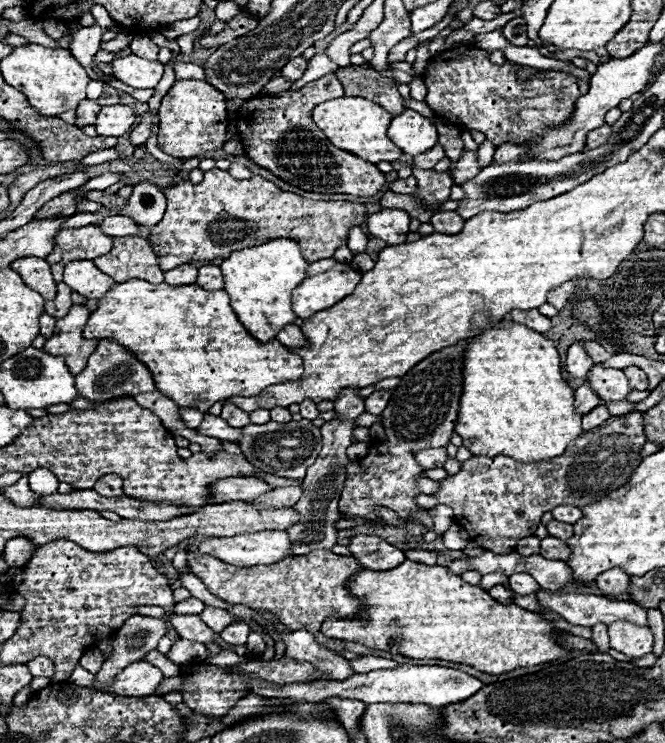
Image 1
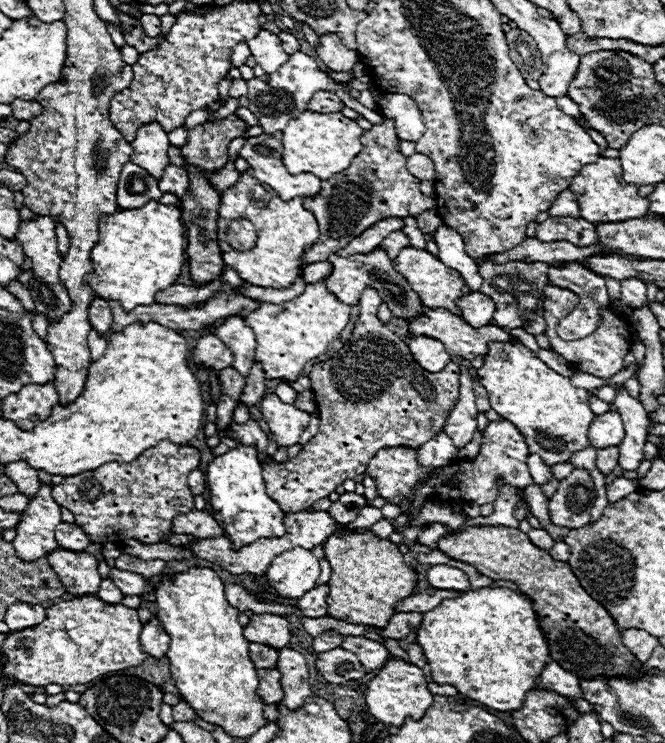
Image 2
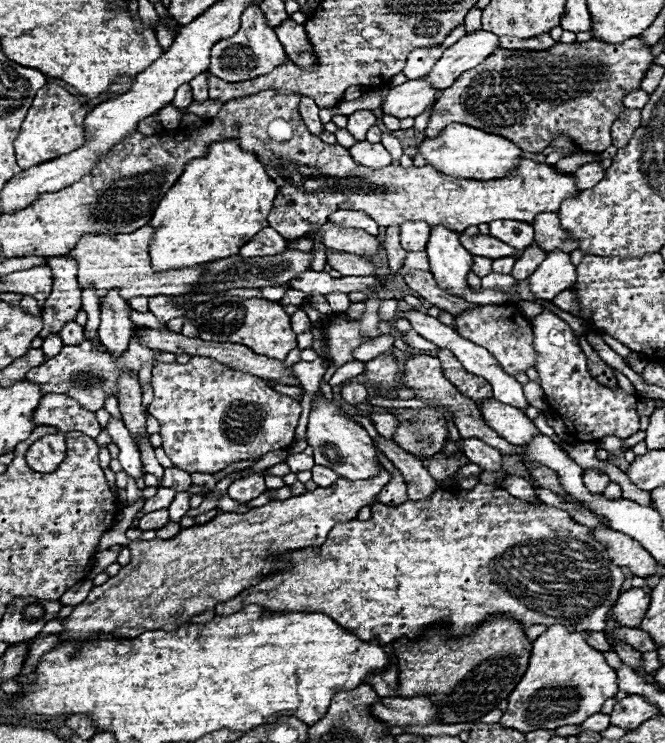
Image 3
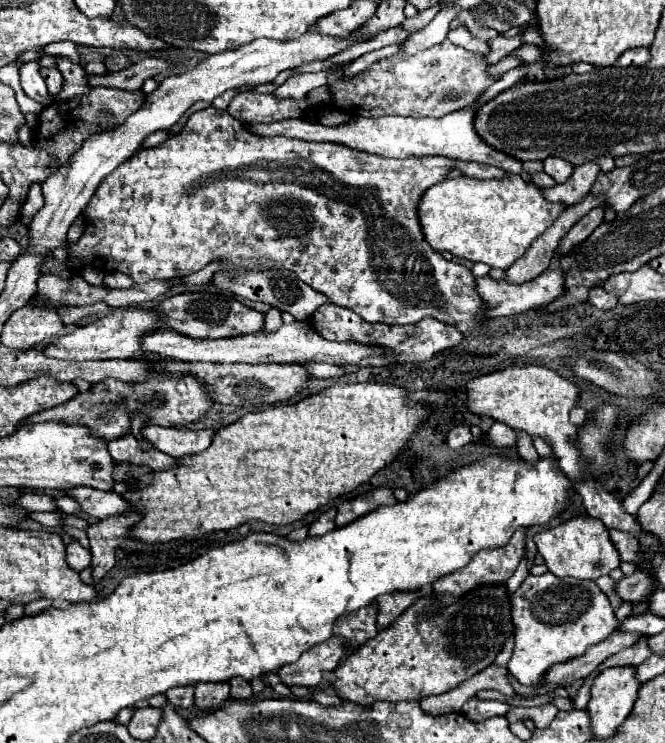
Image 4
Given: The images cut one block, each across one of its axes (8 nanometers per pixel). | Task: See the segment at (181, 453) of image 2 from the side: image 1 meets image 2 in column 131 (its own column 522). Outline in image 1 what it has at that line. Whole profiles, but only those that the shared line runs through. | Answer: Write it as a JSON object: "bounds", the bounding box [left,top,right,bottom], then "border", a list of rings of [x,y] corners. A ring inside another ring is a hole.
{"bounds":[434,412,648,552],"border":[[[630,412],[624,416],[610,416],[602,426],[582,432],[562,456],[554,460],[544,462],[516,462],[506,456],[472,456],[466,462],[462,462],[460,470],[454,476],[446,476],[438,482],[438,490],[434,492],[434,498],[440,504],[446,504],[454,512],[454,520],[462,524],[462,528],[470,534],[470,540],[478,546],[492,550],[492,552],[514,552],[518,540],[534,536],[540,518],[544,512],[554,510],[556,506],[576,506],[582,508],[590,502],[604,500],[618,488],[626,486],[634,470],[638,468],[640,460],[638,452],[648,442],[644,432],[644,420],[642,412]]]}

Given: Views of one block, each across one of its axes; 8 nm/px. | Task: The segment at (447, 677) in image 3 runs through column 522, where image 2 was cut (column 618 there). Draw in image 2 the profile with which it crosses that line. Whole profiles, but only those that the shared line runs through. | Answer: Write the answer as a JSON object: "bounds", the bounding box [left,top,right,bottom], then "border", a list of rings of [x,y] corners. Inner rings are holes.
{"bounds":[438,526,640,678],"border":[[[464,526],[464,528],[440,538],[438,550],[444,552],[446,556],[450,556],[452,560],[474,566],[480,574],[484,574],[492,580],[510,580],[510,582],[518,584],[520,592],[532,600],[534,612],[536,612],[538,620],[542,622],[540,628],[548,642],[550,658],[556,660],[564,670],[574,672],[576,676],[584,678],[584,676],[628,676],[628,674],[636,674],[636,668],[640,668],[640,662],[636,660],[636,656],[622,644],[620,630],[618,630],[616,622],[612,620],[612,616],[608,616],[608,612],[604,608],[600,608],[600,604],[596,604],[596,600],[592,600],[588,596],[588,592],[584,592],[584,588],[578,584],[576,576],[572,574],[570,566],[566,562],[556,562],[546,550],[540,550],[538,546],[534,546],[530,542],[528,534],[520,532],[518,528]]]}

